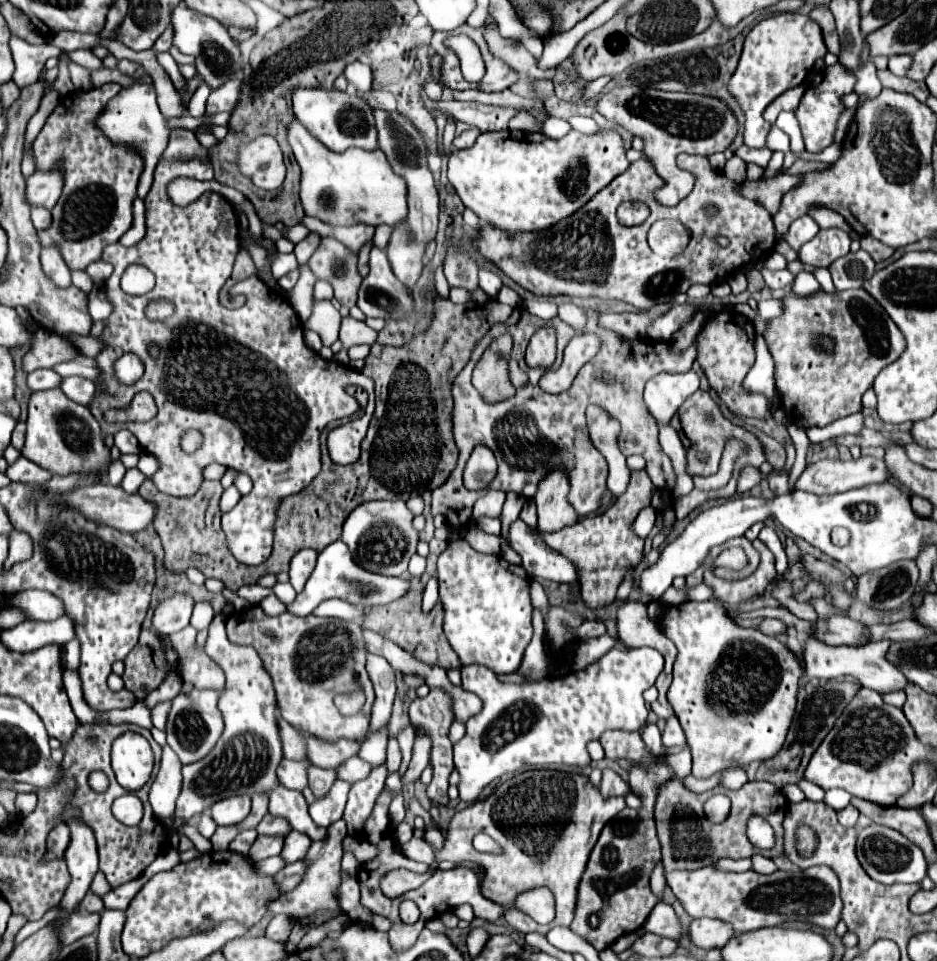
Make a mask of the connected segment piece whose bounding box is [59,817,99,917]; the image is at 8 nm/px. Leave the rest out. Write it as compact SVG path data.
M69 817L67 825L71 829L71 841L69 847L65 851L65 859L67 859L67 867L71 873L71 883L61 899L61 907L63 907L63 917L67 917L75 905L81 903L81 899L85 897L93 875L97 873L97 843L95 843L95 835L91 831L89 825L85 825L81 819L77 817Z

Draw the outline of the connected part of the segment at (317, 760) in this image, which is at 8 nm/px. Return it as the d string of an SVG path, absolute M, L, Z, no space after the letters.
M299 731L305 747L307 747L307 759L323 769L333 769L337 765L341 765L343 761L347 761L349 757L357 755L363 741L355 741L355 739L339 739L339 741L323 741L307 731Z

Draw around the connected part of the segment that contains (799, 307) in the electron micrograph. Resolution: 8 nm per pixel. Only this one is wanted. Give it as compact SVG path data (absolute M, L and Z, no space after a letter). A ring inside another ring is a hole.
M863 289L837 291L833 295L819 293L809 299L789 297L783 301L785 301L785 313L769 321L769 329L765 331L765 341L775 359L775 385L783 401L787 419L807 429L807 427L825 427L835 419L861 411L863 409L861 397L873 385L877 373L885 365L893 363L905 349L905 337L899 331L899 327L883 311L883 307ZM821 333L835 339L837 347L833 355L821 355L811 347L815 337Z

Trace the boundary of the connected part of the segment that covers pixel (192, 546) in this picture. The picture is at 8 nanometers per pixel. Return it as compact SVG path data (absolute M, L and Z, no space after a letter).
M149 479L143 481L139 495L143 495L147 501L153 501L157 505L157 517L155 517L155 531L161 537L163 549L165 549L165 569L169 573L183 573L189 567L197 567L205 577L209 579L219 579L229 591L237 591L241 585L247 585L251 581L251 575L247 575L247 569L235 557L227 551L225 537L219 537L221 529L221 509L219 509L219 499L221 499L223 487L219 481L203 481L201 489L193 497L167 497L159 493Z

